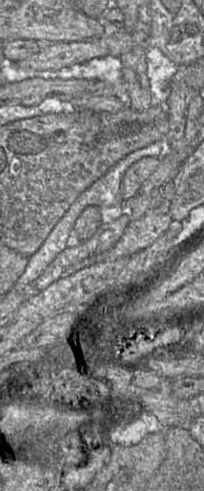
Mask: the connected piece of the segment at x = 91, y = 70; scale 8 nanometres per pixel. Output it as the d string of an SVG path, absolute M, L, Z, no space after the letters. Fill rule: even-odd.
M107 55L94 58L87 62L73 64L57 71L47 71L39 78L99 80L107 83L125 107L131 107L131 98L126 89L122 75L122 60L120 56Z

